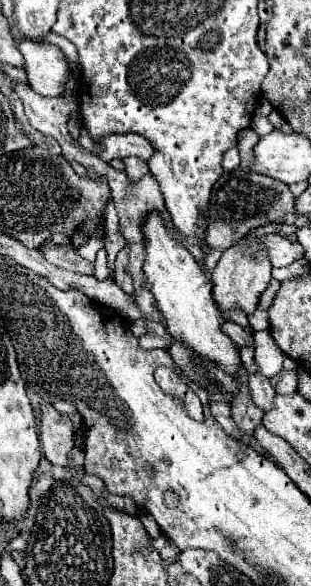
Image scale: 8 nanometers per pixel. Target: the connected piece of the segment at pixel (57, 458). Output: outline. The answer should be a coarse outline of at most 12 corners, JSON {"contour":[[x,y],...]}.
{"contour":[[41,404],[41,446],[55,466],[69,464],[73,426],[51,404]]}

